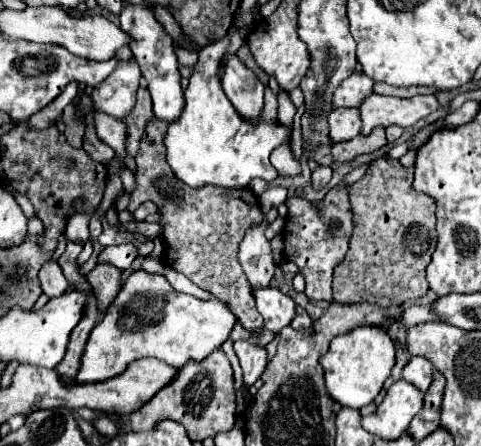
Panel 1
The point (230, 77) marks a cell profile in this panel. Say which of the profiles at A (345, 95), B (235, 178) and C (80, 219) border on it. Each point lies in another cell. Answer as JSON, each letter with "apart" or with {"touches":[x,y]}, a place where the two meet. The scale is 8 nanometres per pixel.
{"A":"apart","B":{"touches":[233,106]},"C":"apart"}

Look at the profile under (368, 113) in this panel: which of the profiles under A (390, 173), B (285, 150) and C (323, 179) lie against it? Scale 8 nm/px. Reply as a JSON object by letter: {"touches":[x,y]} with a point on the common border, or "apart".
{"A":"apart","B":"apart","C":"apart"}

